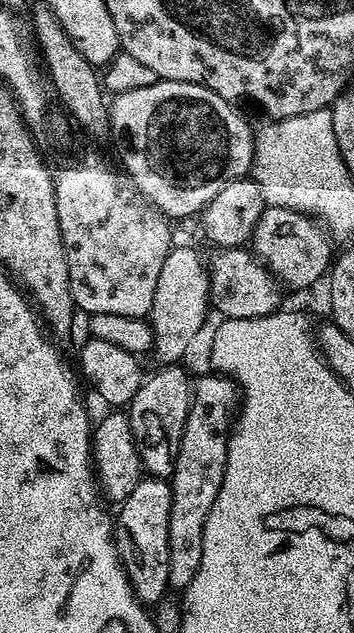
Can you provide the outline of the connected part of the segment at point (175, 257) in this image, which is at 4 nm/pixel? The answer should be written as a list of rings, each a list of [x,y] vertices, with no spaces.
[[[171,247],[160,278],[156,278],[156,294],[152,294],[152,306],[148,313],[150,329],[154,331],[155,356],[162,366],[174,366],[190,348],[190,343],[198,336],[198,331],[206,324],[206,311],[211,311],[210,270],[204,256],[194,248]]]

